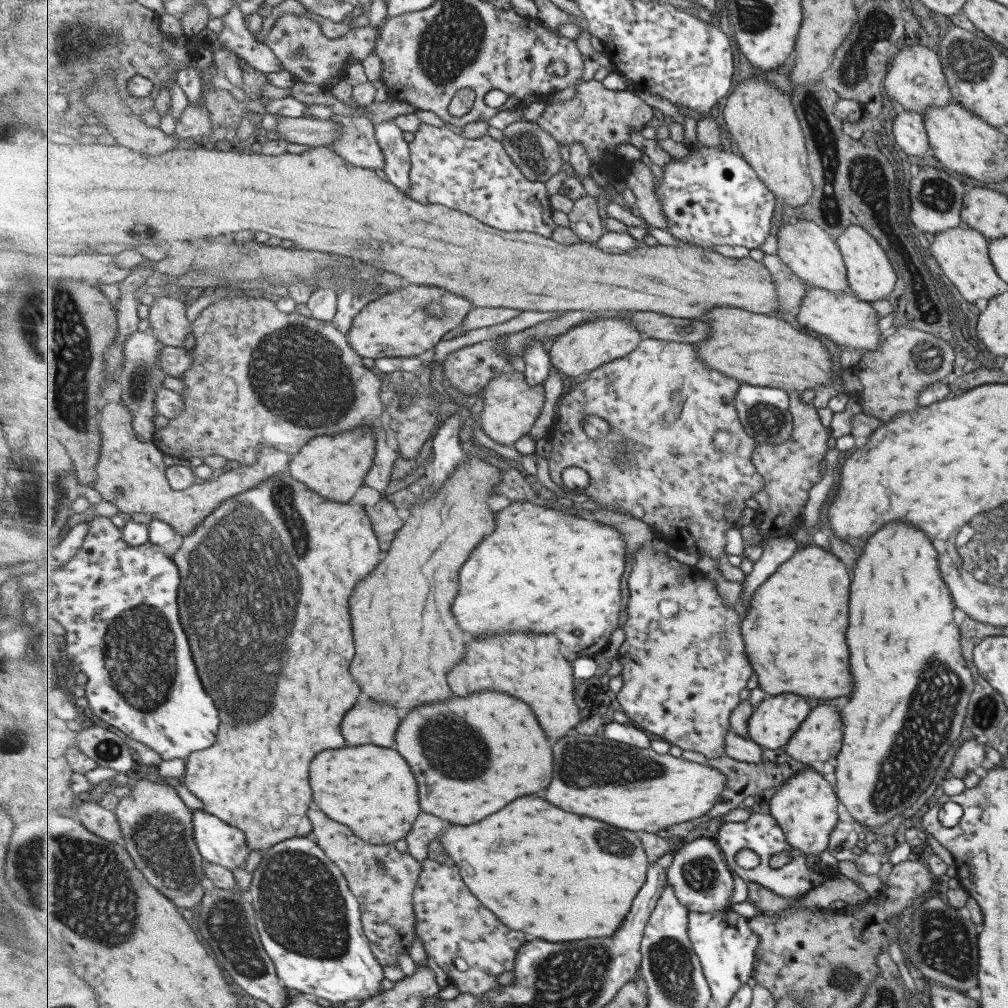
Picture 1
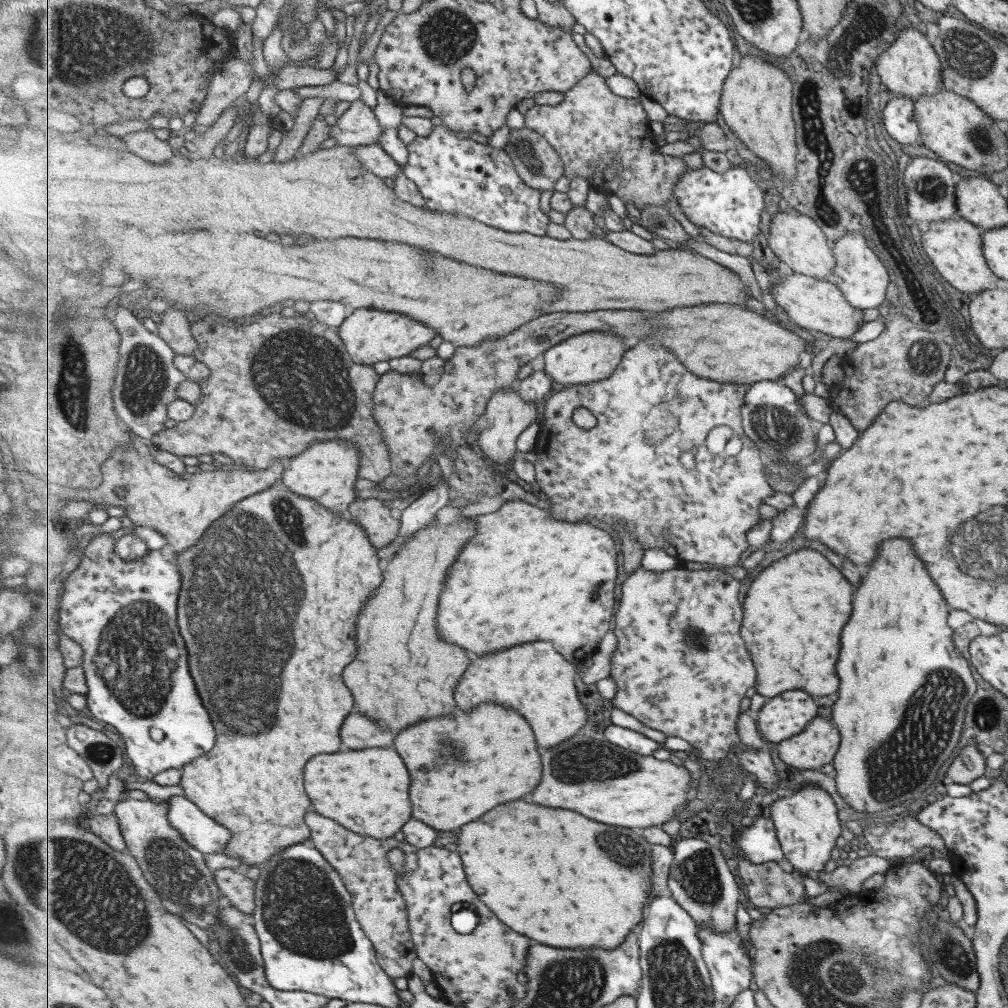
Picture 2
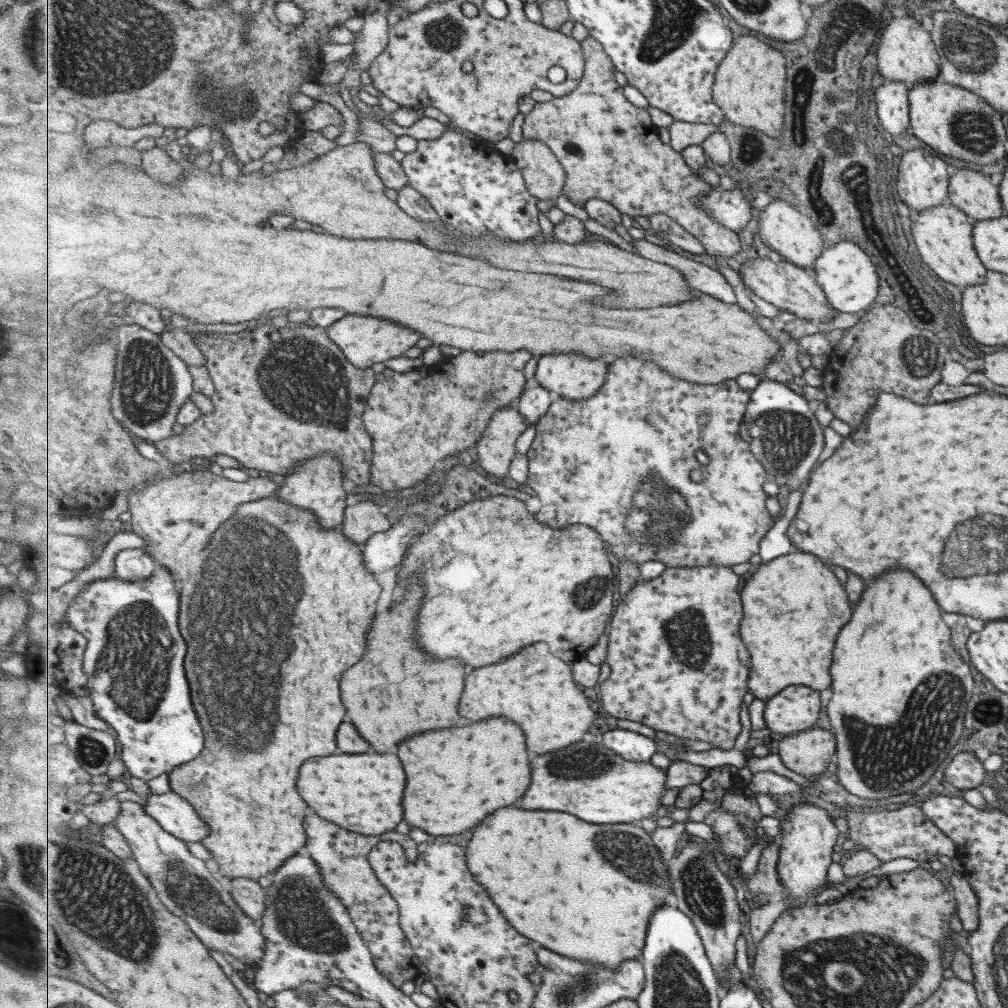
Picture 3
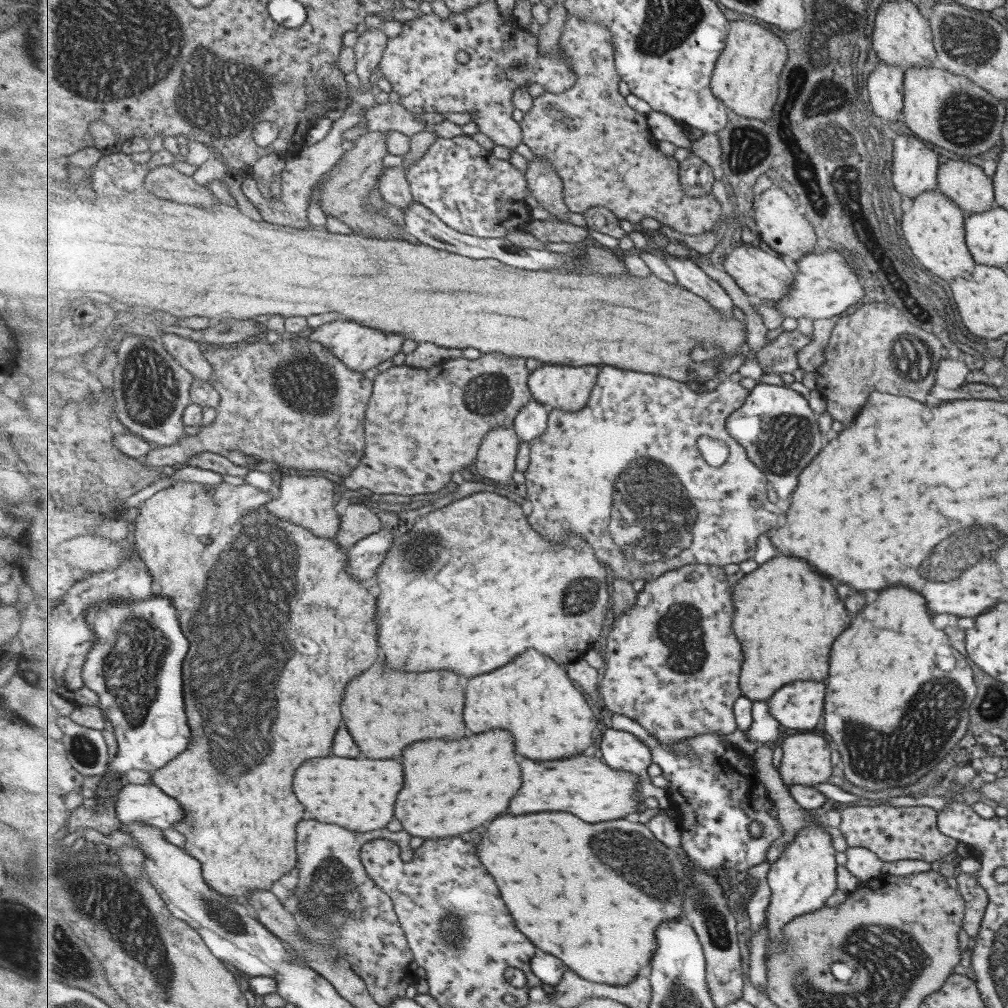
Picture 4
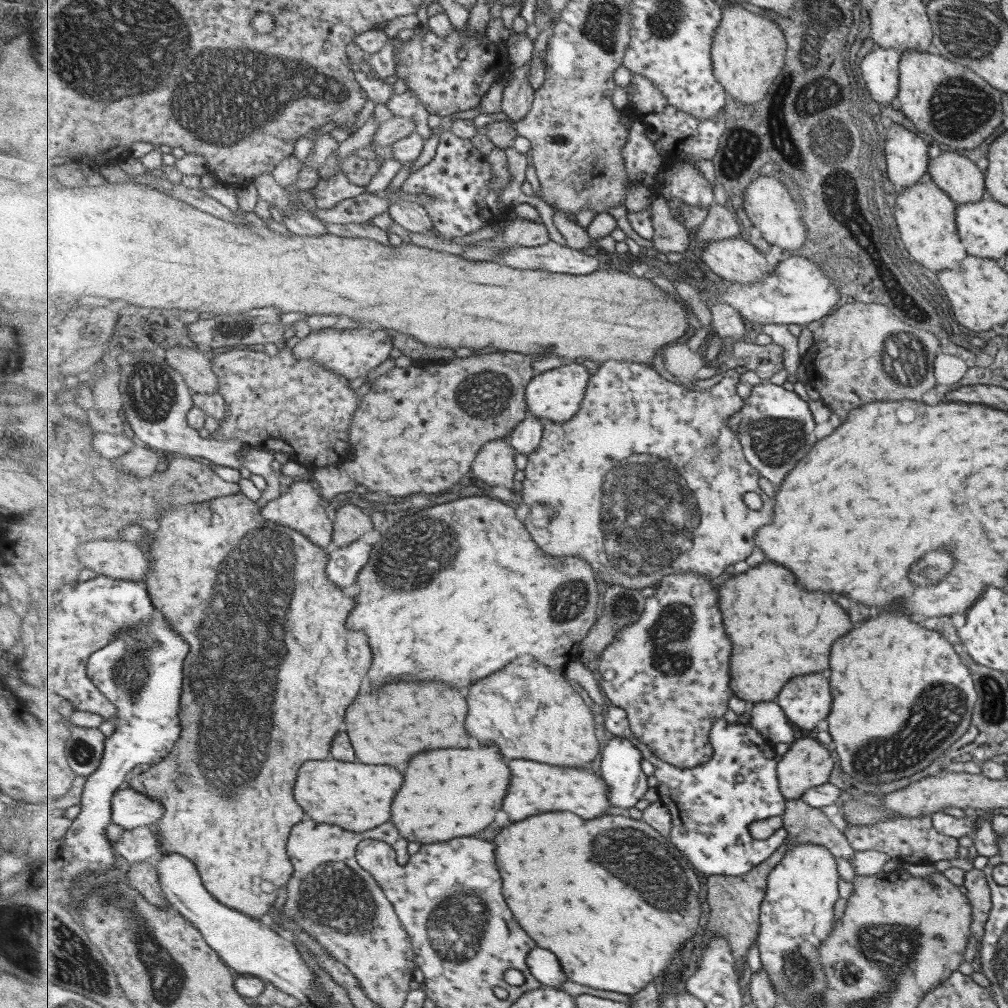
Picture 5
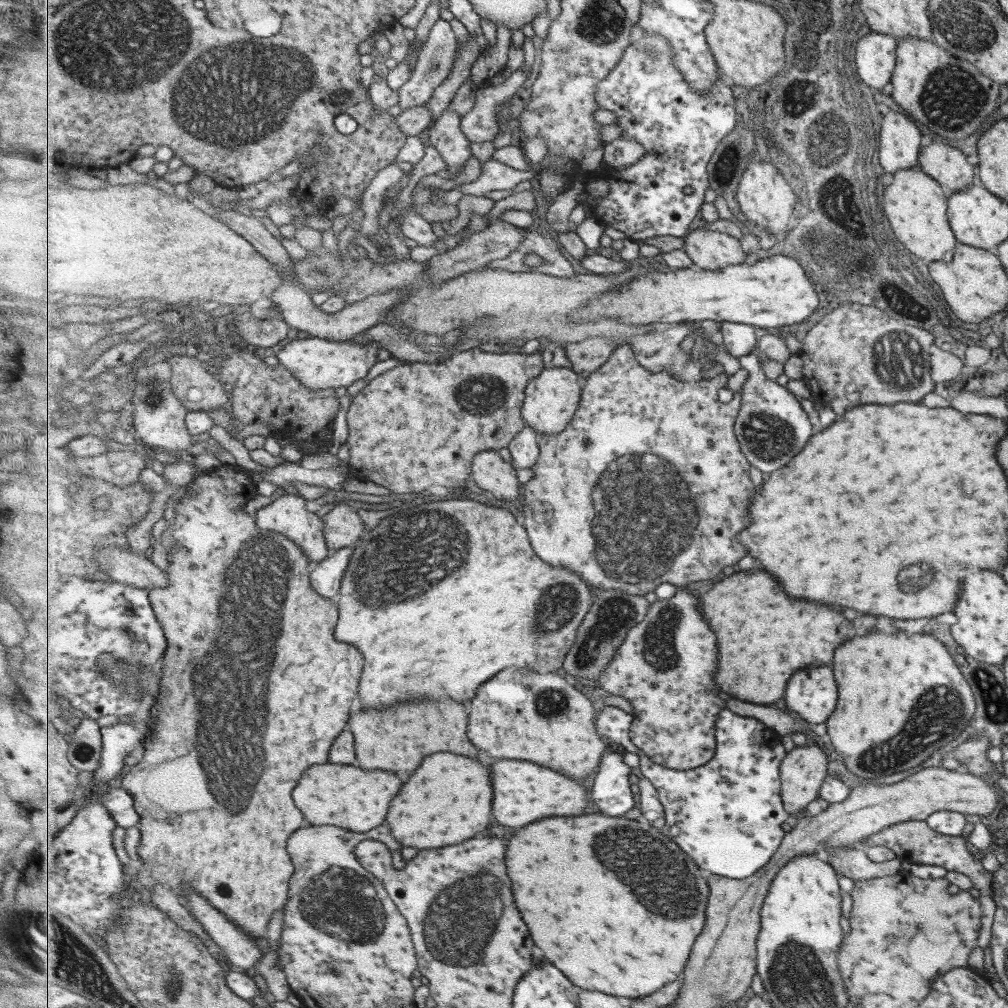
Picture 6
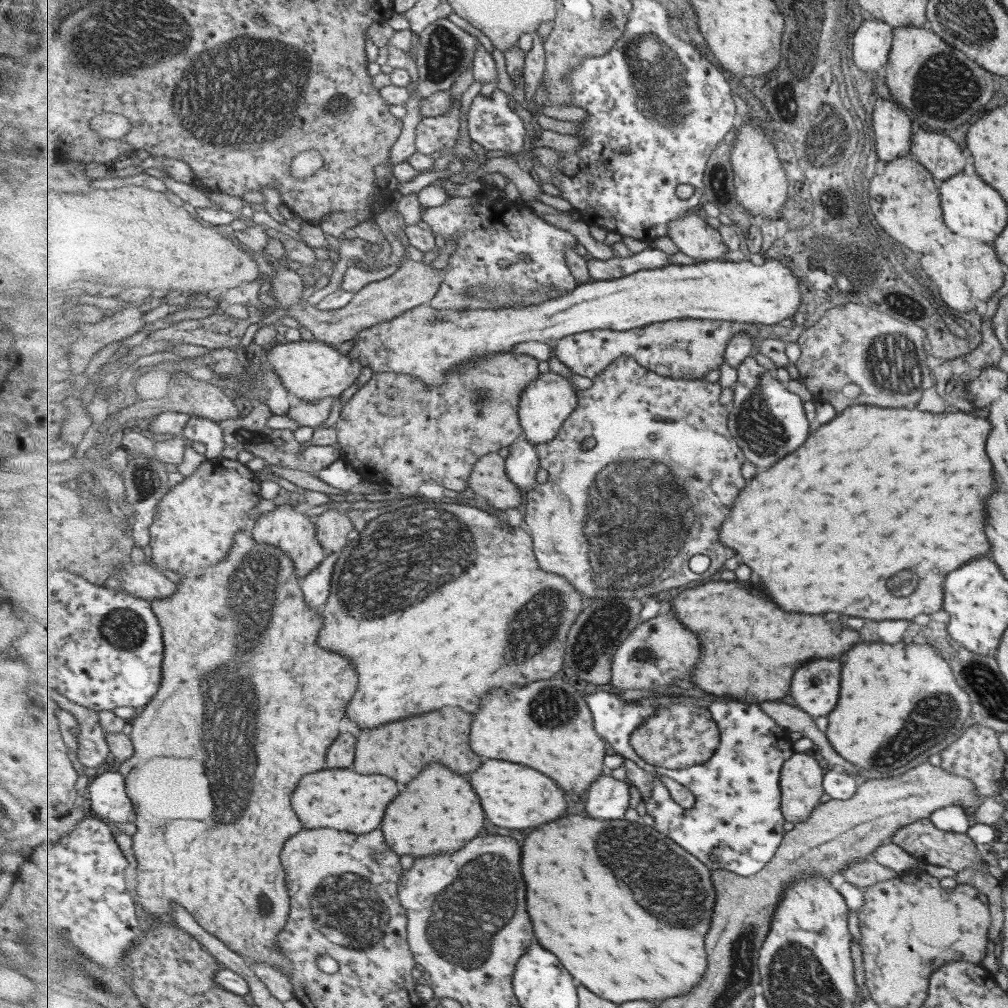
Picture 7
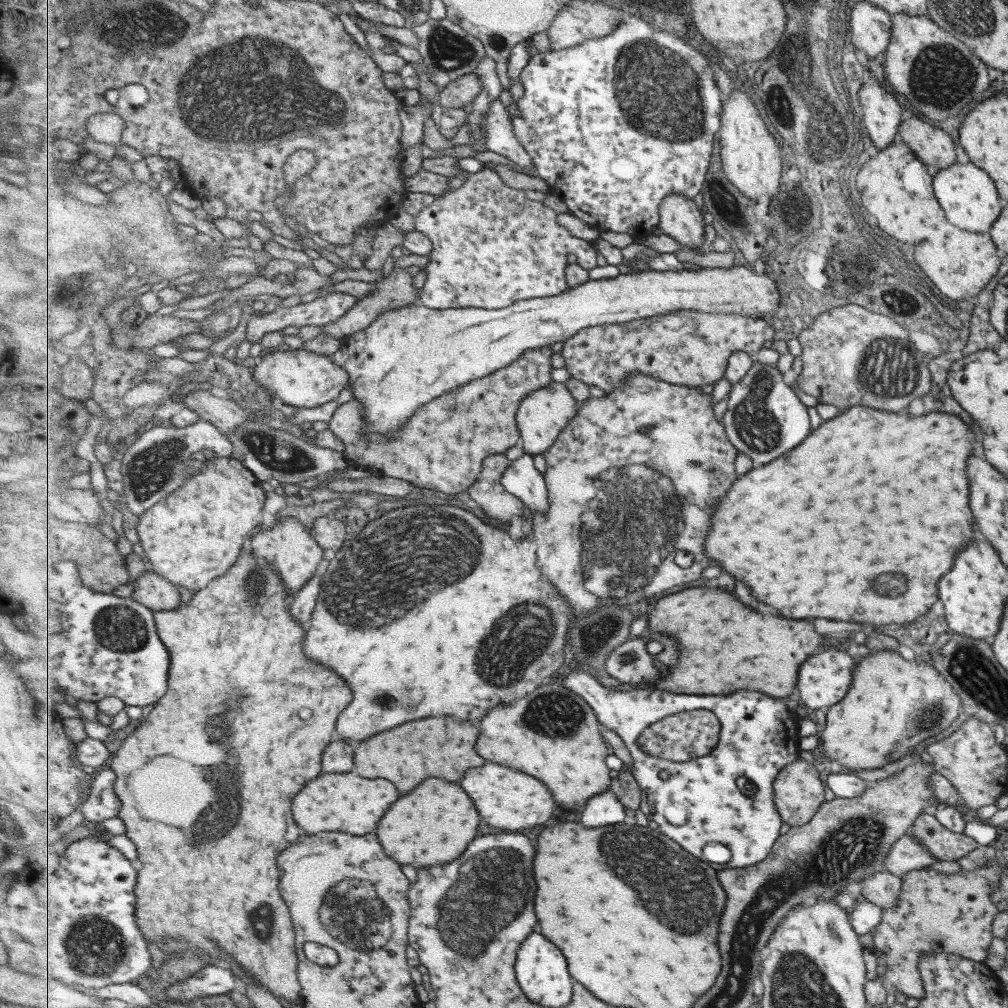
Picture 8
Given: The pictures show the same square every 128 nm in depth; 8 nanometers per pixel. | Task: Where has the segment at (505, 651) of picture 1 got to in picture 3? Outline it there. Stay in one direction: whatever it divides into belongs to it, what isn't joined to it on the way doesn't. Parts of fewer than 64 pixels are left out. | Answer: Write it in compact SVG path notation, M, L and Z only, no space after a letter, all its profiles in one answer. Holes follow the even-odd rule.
M535 644L501 664L473 670L467 678L465 700L461 700L461 716L473 722L507 716L525 728L529 750L537 754L561 750L583 740L595 722L595 710L579 688L572 665L557 658L549 644Z

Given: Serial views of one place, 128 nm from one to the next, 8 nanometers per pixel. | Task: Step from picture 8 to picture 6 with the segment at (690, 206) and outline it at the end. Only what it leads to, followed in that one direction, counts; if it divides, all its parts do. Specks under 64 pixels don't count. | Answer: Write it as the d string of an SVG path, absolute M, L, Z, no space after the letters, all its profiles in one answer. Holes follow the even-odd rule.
M702 227L693 230L691 233L687 234L684 241L684 251L687 256L693 261L693 266L702 267L707 269L717 269L727 268L732 264L743 264L747 262L748 252L745 252L741 248L741 242L737 237L731 236L727 233L715 232L708 227Z

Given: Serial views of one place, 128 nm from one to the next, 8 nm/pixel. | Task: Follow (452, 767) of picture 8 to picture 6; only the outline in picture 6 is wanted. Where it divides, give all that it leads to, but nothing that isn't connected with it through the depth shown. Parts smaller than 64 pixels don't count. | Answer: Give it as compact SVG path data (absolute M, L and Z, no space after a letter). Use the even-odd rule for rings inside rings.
M415 700L401 702L397 708L365 710L351 718L353 734L357 736L357 760L365 770L381 768L395 774L407 774L419 768L421 760L435 752L457 752L469 758L479 758L479 748L467 736L469 714L463 704L453 700ZM401 726L429 726L429 728L401 728ZM409 740L409 742L407 742Z

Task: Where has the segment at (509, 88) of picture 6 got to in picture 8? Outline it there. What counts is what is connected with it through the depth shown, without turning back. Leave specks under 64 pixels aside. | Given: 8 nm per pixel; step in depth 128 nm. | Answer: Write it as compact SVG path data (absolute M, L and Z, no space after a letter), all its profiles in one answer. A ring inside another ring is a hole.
M495 99L488 108L485 121L488 150L509 158L521 167L530 168L535 172L534 159L517 140L513 130L514 113L499 99Z

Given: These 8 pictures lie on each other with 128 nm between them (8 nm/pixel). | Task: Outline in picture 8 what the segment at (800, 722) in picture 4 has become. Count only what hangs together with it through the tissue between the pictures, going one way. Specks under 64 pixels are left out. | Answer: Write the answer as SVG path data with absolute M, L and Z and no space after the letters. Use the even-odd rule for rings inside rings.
M840 645L832 646L831 650L823 650L815 656L809 656L809 660L805 660L805 668L801 668L798 679L798 691L804 706L811 710L819 710L823 706L831 707L832 704L839 703L851 686L855 664L857 658L850 656L845 647Z

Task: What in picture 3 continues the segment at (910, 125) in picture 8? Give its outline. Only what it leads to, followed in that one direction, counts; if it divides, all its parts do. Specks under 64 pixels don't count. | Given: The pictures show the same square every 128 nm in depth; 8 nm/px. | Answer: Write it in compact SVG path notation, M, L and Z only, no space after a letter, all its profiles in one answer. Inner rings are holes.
M950 167L946 203L961 209L971 221L991 220L1004 214L998 188L987 176L965 167Z

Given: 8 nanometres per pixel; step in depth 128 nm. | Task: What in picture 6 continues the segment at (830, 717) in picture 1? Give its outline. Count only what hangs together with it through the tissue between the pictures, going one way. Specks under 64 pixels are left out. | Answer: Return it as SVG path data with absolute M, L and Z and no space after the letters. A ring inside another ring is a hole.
M817 745L795 746L780 766L782 796L790 814L805 811L805 806L819 796L824 782L827 758Z

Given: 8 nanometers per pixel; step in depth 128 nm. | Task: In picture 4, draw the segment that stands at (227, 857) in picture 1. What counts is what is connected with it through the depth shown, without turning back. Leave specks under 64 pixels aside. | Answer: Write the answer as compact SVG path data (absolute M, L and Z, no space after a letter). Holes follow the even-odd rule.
M153 782L148 785L123 783L116 807L119 820L125 825L149 823L162 829L175 829L186 817L183 805Z

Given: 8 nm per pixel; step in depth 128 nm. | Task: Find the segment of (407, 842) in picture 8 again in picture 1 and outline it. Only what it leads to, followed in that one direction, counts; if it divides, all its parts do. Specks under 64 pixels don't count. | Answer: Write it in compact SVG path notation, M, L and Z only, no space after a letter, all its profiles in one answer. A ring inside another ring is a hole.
M477 692L477 694L465 696L465 698L455 696L453 700L445 700L445 702L437 702L437 704L425 704L425 708L417 708L417 712L409 712L409 716L401 722L401 732L397 732L397 750L409 760L409 764L411 764L411 768L413 768L413 772L421 784L421 808L425 808L425 812L441 816L453 824L481 822L487 816L505 808L507 804L511 804L513 800L545 790L553 780L553 750L549 746L545 730L541 728L535 712L531 710L531 706L527 702L513 698L509 694L501 694L501 692L481 692L481 694Z

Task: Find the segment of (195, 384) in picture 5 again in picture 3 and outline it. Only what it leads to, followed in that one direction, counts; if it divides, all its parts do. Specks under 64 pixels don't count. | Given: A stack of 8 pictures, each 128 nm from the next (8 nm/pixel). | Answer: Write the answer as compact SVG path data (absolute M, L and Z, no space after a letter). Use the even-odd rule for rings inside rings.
M173 314L168 321L172 323L174 329L161 334L163 342L189 366L207 366L207 357L198 347L195 337L185 331L188 318L185 315Z

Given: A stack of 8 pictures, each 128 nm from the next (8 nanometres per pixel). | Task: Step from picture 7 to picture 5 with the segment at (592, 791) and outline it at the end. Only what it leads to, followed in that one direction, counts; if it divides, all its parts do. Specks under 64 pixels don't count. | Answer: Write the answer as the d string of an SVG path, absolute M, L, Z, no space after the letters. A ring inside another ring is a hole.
M614 735L606 744L601 756L601 776L610 784L610 801L617 808L633 808L649 792L649 776L642 767L644 756L640 744L633 744L628 738Z

